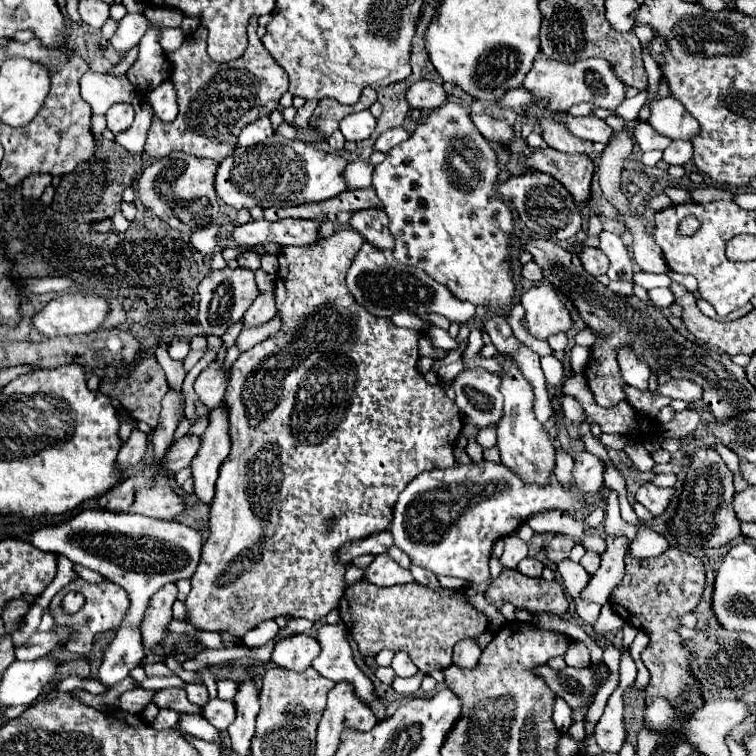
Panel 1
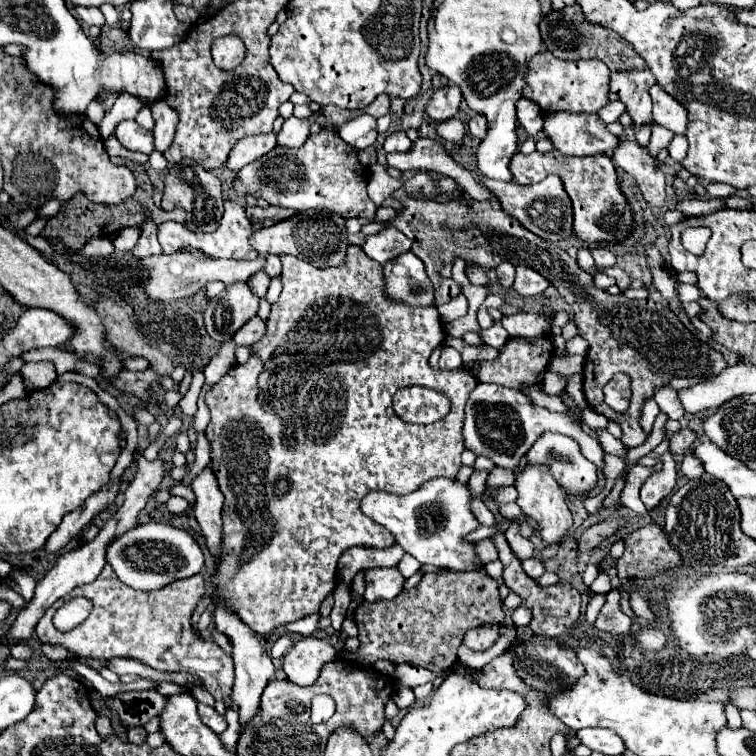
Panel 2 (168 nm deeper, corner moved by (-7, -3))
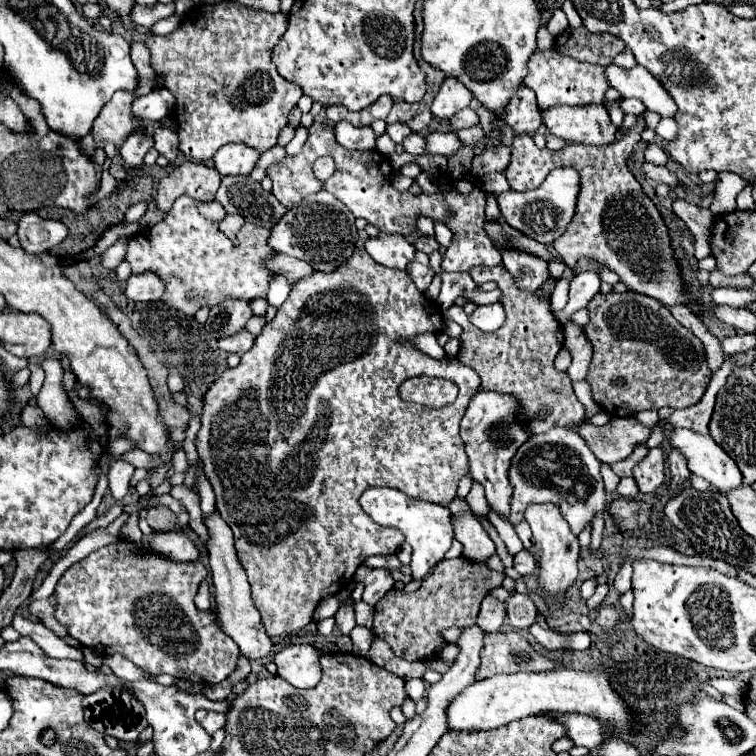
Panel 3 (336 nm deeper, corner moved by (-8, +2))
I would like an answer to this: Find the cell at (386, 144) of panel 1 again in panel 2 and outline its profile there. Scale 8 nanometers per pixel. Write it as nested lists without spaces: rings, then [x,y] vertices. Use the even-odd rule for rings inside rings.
[[[393,132],[385,140],[385,152],[407,152],[411,148],[411,140],[405,132]]]

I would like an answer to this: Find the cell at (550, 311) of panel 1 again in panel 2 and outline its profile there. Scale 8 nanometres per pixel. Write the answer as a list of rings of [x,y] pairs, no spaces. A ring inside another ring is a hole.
[[[519,312],[513,316],[503,316],[501,324],[511,336],[539,336],[551,330],[547,316],[539,312]]]

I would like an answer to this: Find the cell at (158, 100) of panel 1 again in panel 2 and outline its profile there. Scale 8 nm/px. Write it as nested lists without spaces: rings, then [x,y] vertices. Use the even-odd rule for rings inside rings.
[[[157,100],[151,108],[153,118],[155,118],[155,150],[165,152],[175,136],[175,128],[177,128],[177,112],[169,110],[169,104],[165,100]]]

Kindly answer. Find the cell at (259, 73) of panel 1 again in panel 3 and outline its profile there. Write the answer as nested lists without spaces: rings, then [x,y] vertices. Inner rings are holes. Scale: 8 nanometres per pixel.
[[[222,1],[214,5],[198,5],[184,15],[176,31],[165,36],[151,34],[146,39],[146,47],[152,55],[152,67],[162,77],[164,87],[176,97],[174,119],[178,125],[180,151],[186,157],[210,161],[222,145],[232,141],[242,141],[258,151],[266,151],[276,145],[290,109],[302,97],[302,89],[292,81],[286,81],[270,59],[272,47],[280,41],[286,27],[288,19],[282,13],[274,15],[262,9],[252,9],[240,1]]]

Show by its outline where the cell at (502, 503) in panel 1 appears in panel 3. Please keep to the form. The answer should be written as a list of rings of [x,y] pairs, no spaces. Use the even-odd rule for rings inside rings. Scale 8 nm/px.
[[[370,487],[370,489],[366,489],[366,493],[360,497],[360,505],[378,525],[394,527],[394,529],[404,533],[406,543],[414,549],[412,563],[410,563],[414,579],[424,579],[426,573],[436,563],[440,563],[444,559],[446,551],[452,545],[454,527],[452,527],[452,521],[450,521],[452,515],[450,515],[448,507],[434,505],[430,501],[418,501],[414,497],[406,497],[402,491],[390,489],[390,487]]]

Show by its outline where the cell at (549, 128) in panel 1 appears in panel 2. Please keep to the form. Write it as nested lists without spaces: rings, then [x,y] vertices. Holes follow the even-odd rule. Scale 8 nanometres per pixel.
[[[553,112],[545,116],[543,132],[567,156],[607,154],[619,144],[619,138],[605,128],[597,114]]]

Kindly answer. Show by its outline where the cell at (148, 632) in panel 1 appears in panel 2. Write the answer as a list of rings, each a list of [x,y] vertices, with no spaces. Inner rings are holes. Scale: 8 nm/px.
[[[107,564],[95,582],[79,586],[69,594],[69,600],[85,596],[93,602],[91,614],[79,626],[75,626],[71,632],[55,630],[51,622],[53,614],[67,602],[65,598],[59,598],[53,606],[49,606],[43,612],[35,632],[41,642],[57,642],[81,658],[133,658],[159,672],[189,672],[203,682],[203,688],[211,692],[215,700],[231,704],[231,688],[235,678],[233,658],[227,652],[223,652],[213,638],[199,636],[191,626],[191,616],[203,594],[205,580],[201,574],[189,576],[185,580],[175,580],[163,586],[161,590],[141,592],[133,590],[131,586],[125,586],[117,578],[113,568]]]

